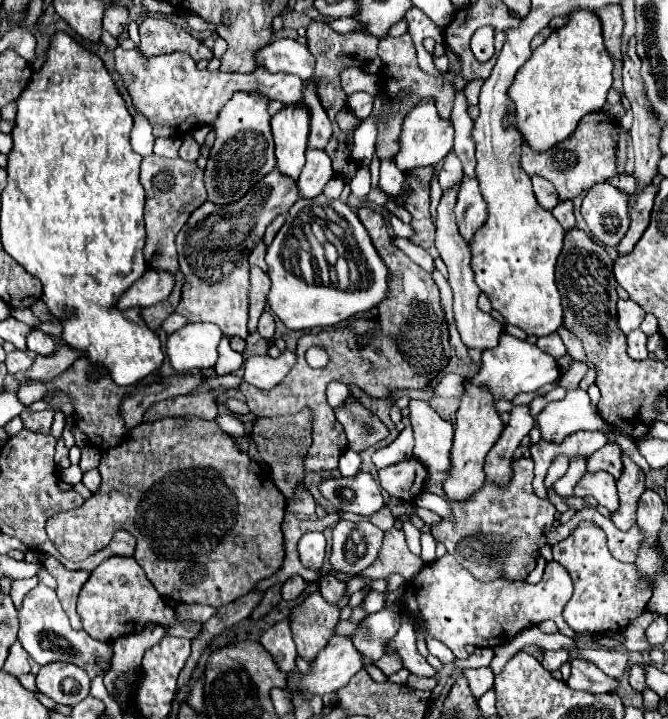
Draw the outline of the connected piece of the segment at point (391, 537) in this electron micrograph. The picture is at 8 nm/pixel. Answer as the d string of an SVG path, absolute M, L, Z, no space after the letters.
M392 528L384 536L384 546L382 546L376 562L366 572L362 572L360 576L348 580L348 596L366 588L370 580L388 578L392 574L400 574L400 576L404 576L404 582L412 582L412 578L422 568L424 568L424 562L420 556L410 552L406 538L404 538L404 532Z

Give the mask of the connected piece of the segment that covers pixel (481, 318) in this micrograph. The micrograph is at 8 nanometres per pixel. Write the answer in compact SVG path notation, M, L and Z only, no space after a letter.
M458 186L452 192L446 192L442 196L442 200L440 200L440 206L438 206L438 226L436 226L436 248L440 250L440 258L448 266L448 274L450 274L448 282L450 282L452 292L454 292L454 320L456 320L456 326L458 326L462 342L468 348L488 350L488 348L494 348L498 344L498 338L500 338L504 326L498 320L494 320L490 314L482 312L478 308L478 304L476 304L480 288L476 286L474 272L470 268L470 248L464 244L464 240L460 240L458 226L456 226L456 220L454 220L456 192L458 192Z

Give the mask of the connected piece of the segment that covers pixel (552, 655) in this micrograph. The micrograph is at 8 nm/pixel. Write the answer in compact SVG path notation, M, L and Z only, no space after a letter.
M544 650L544 660L542 660L542 666L550 672L558 670L562 662L568 660L568 654L566 652L552 652L552 650Z

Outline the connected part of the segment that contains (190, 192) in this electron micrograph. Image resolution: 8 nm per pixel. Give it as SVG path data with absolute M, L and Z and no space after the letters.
M156 154L146 156L140 166L140 184L146 190L146 246L144 246L144 260L148 268L164 270L168 274L176 274L178 270L178 256L174 238L180 228L186 224L188 216L206 202L206 188L202 180L204 172L196 166L196 162L184 162L180 158L168 160Z

